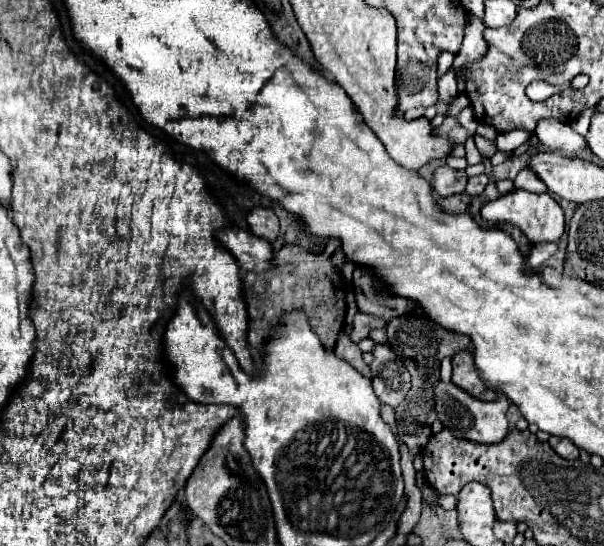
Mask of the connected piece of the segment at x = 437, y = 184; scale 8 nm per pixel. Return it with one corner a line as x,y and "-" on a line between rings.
448,165
438,167
432,179
432,189
436,197
450,197
456,193
462,193
466,189
466,173
464,171
456,171

